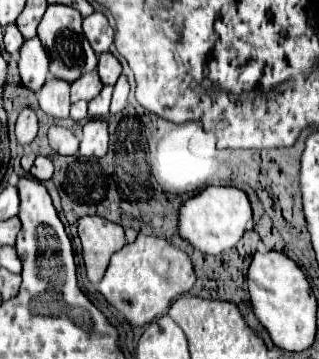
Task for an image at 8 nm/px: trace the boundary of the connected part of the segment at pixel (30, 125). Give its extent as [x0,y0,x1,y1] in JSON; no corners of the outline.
[16,107,38,147]

